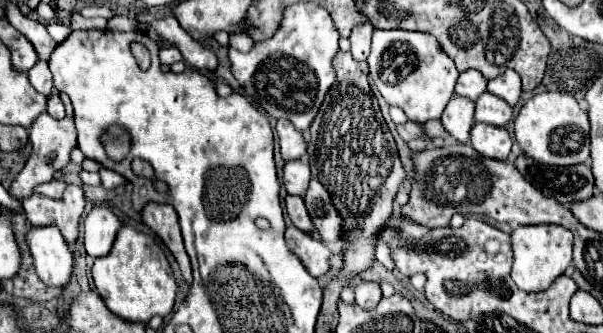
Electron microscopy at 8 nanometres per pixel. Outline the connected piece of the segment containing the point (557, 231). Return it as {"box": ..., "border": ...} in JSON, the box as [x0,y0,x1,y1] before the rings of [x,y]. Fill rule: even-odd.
{"box":[511,225,573,293],"border":[[[525,225],[517,227],[511,233],[513,239],[513,269],[511,279],[515,285],[527,293],[539,293],[545,291],[555,277],[563,275],[565,269],[571,263],[571,251],[573,251],[573,235],[569,229],[559,225]]]}

